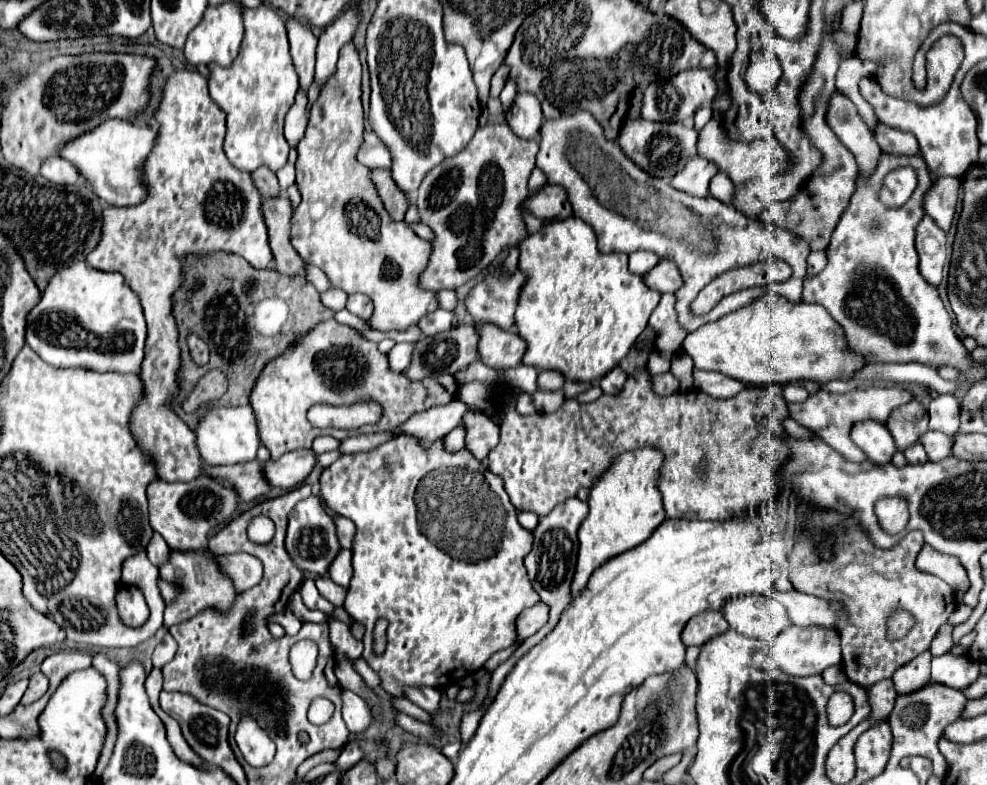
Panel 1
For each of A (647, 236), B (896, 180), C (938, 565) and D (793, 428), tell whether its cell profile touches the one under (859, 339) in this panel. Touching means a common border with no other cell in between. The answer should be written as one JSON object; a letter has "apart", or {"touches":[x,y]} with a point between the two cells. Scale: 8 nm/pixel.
{"A":{"touches":[802,286]},"B":{"touches":[910,194]},"C":"apart","D":"apart"}

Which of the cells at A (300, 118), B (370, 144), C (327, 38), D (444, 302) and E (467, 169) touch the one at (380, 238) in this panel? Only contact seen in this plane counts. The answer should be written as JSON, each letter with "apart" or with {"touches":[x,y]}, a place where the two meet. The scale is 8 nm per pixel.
{"A":{"touches":[304,130]},"B":{"touches":[358,150]},"C":{"touches":[336,64]},"D":{"touches":[436,300]},"E":{"touches":[424,269]}}

